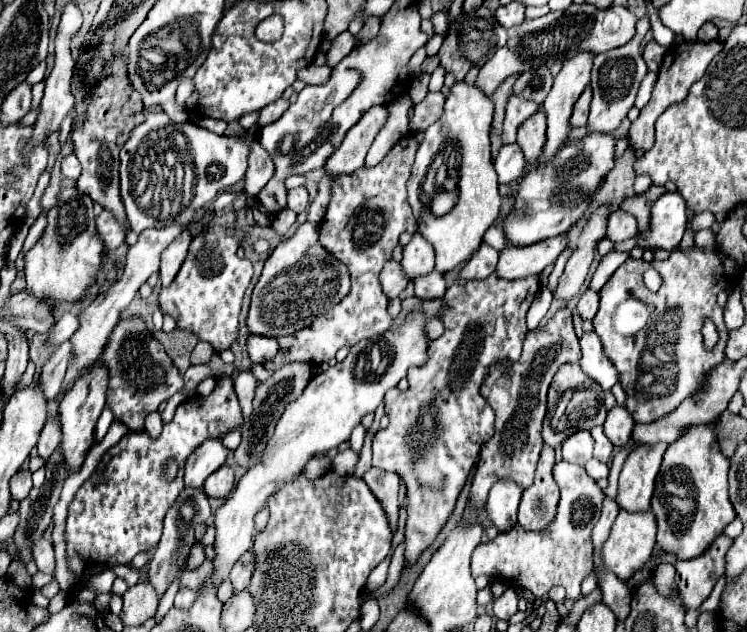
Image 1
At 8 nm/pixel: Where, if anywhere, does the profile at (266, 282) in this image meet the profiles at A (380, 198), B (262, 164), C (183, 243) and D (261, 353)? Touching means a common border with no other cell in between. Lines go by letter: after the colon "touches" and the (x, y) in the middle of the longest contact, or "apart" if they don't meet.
A: touches (341, 299)
B: apart
C: apart
D: touches (264, 335)

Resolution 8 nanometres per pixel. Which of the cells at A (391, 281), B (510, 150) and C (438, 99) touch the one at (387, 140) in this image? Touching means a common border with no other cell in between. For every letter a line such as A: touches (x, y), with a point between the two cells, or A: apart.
A: apart
B: apart
C: touches (407, 125)

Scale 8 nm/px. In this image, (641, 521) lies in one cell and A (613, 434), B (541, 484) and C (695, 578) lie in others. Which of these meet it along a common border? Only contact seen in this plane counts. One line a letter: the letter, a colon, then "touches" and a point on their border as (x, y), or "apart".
A: apart
B: apart
C: apart

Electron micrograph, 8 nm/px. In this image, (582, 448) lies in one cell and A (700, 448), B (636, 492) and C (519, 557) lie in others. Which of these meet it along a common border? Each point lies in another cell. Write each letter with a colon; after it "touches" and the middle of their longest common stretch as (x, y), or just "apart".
A: apart
B: apart
C: touches (573, 463)

